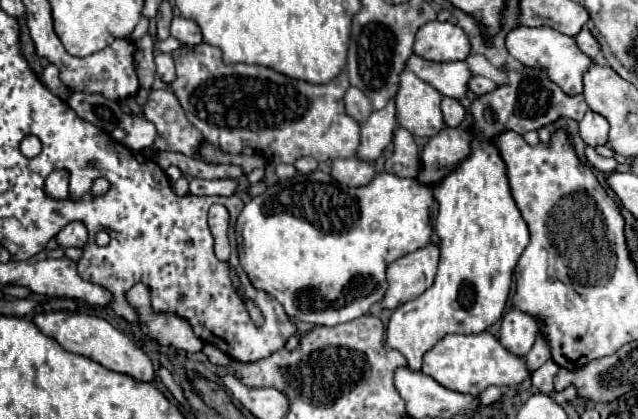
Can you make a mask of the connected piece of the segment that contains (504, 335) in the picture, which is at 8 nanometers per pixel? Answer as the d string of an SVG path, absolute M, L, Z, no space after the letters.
M510 309L502 317L502 329L500 329L500 341L506 349L518 355L526 355L538 335L538 323L532 315Z

